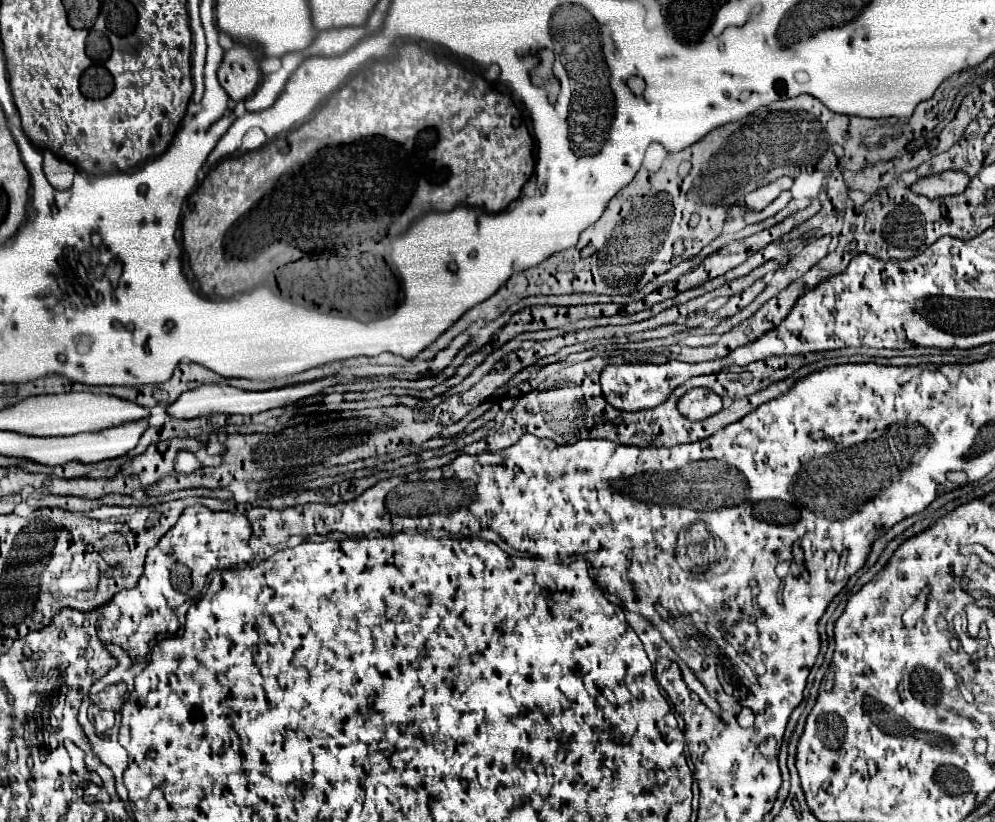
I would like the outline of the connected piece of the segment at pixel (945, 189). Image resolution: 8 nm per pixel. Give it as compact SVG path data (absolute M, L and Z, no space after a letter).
M945 171L945 173L931 173L915 181L909 189L917 195L925 195L927 199L947 197L961 193L969 183L969 177L961 171Z

